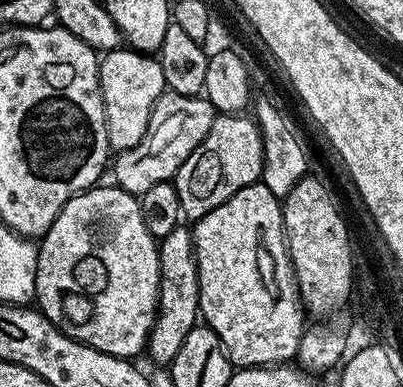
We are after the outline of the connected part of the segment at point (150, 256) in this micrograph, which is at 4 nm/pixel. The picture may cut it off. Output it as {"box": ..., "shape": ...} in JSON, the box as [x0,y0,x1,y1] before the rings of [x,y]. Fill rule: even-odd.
{"box":[35,183,159,359],"shape":[[[114,183],[103,184],[96,184],[85,190],[84,193],[79,193],[73,199],[69,199],[69,203],[65,203],[65,207],[61,207],[57,219],[53,219],[49,231],[44,233],[38,242],[35,301],[39,312],[48,317],[59,330],[72,337],[74,341],[80,341],[97,351],[108,353],[114,357],[135,359],[138,353],[142,354],[146,350],[147,336],[151,333],[151,328],[155,322],[155,313],[159,310],[159,247],[156,237],[151,234],[149,227],[145,227],[140,198],[136,194],[127,193],[124,189],[120,189]]]}

